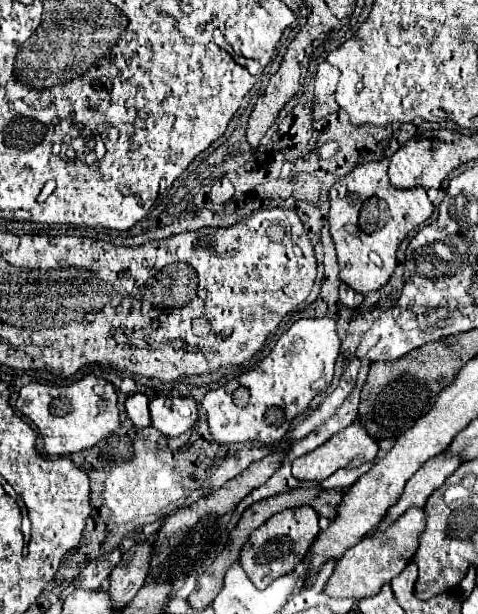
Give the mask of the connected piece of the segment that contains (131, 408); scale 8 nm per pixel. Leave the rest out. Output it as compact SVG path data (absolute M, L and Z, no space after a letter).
M133 394L125 402L127 416L133 420L135 426L149 426L151 424L151 414L149 414L149 398L145 394Z

